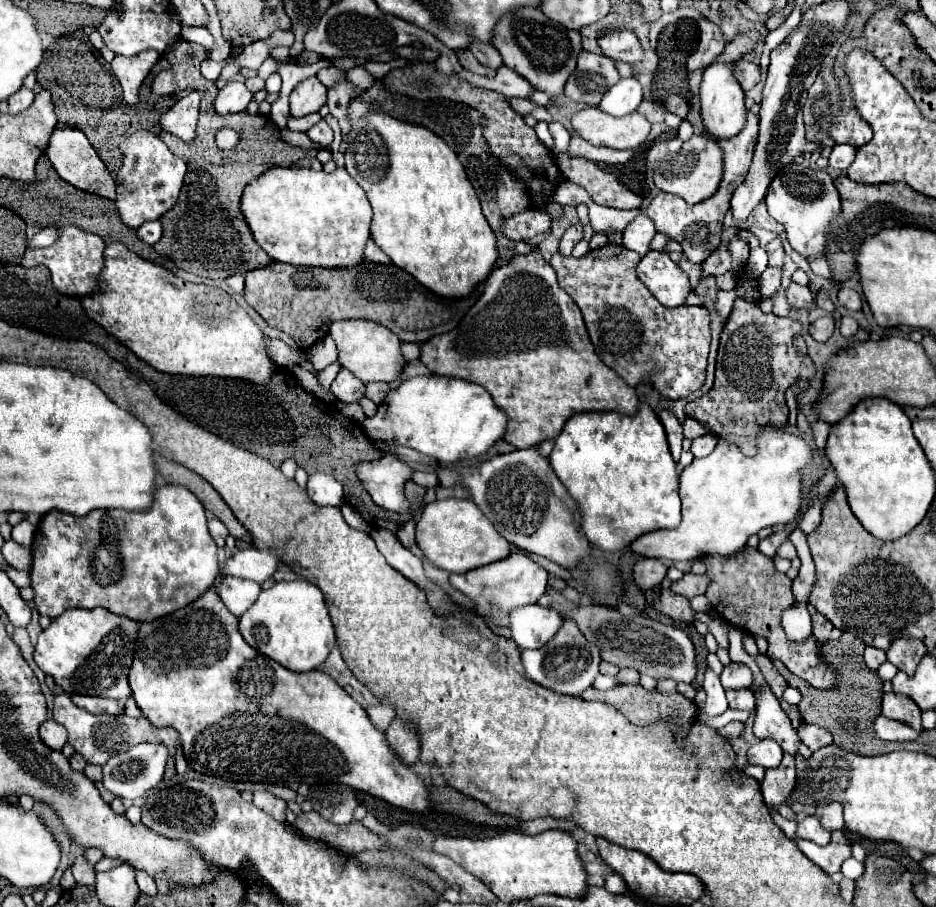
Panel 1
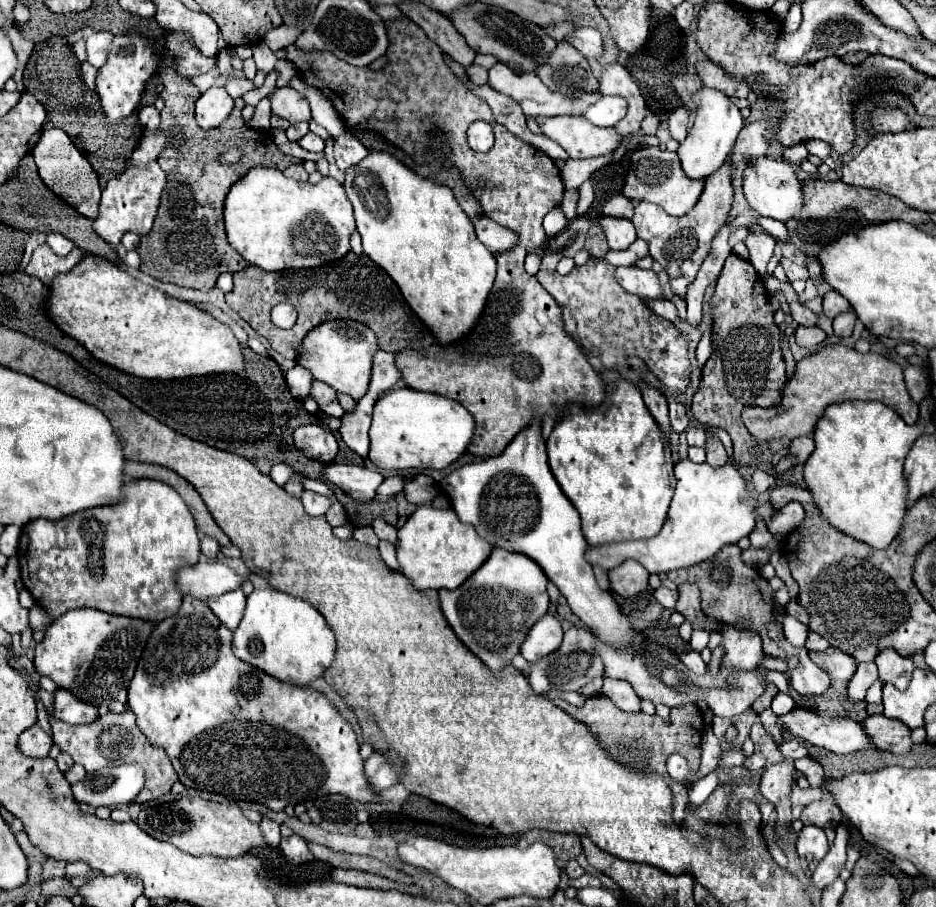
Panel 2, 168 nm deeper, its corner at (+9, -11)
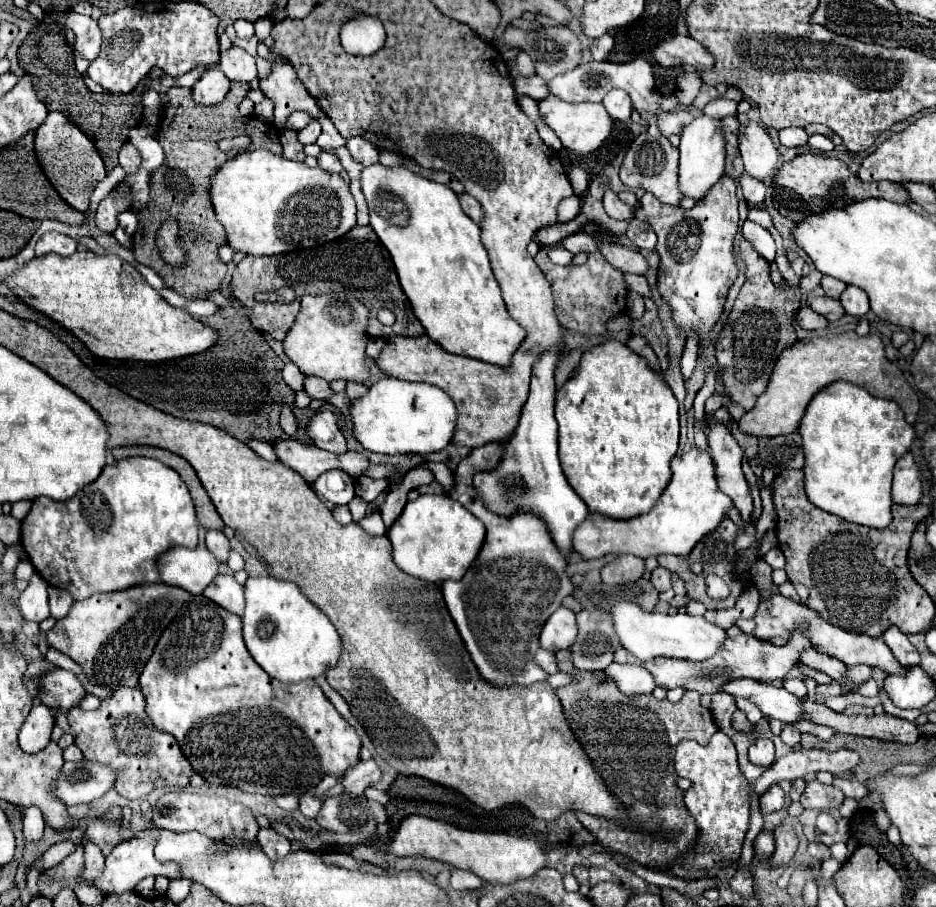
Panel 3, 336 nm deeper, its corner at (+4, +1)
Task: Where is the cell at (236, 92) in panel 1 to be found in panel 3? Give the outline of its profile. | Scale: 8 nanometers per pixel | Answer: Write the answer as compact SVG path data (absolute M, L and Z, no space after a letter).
M210 67L194 83L192 99L194 103L200 103L200 105L216 105L226 97L228 89L230 89L228 77L218 67Z

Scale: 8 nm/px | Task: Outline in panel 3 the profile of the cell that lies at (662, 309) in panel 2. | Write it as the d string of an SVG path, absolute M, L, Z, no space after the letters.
M624 273L624 281L626 281L628 291L636 291L636 293L640 293L642 297L648 297L648 295L650 295L650 289L648 289L648 283L646 283L646 277L644 277L644 275Z

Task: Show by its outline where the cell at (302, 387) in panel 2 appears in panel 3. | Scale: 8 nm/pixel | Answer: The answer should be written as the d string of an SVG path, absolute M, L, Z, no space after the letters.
M286 363L282 369L282 379L284 383L292 389L292 391L300 391L304 387L304 375L300 373L300 369L294 363Z

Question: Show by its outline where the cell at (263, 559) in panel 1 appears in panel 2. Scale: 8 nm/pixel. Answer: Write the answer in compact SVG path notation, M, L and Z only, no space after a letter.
M209 561L183 567L177 575L177 585L183 595L199 597L205 601L207 597L241 589L243 577L219 561Z

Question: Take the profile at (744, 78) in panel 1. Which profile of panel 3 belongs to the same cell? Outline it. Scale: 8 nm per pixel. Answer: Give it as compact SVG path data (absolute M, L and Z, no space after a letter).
M668 35L664 41L660 41L654 47L654 59L662 67L674 67L674 65L692 65L698 73L704 69L712 69L714 61L712 55L692 37L686 35Z

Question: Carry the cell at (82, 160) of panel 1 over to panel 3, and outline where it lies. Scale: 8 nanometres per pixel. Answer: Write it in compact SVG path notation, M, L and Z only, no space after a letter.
M50 111L44 119L44 123L36 129L34 135L34 149L38 163L52 183L52 187L58 191L58 195L74 209L88 211L90 195L98 181L106 177L106 169L102 163L100 153L96 151L94 143L60 111Z

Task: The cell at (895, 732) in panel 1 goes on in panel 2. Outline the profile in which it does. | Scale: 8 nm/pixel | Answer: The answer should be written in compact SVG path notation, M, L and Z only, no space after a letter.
M793 709L791 713L781 715L779 723L801 741L825 747L827 751L837 755L875 749L875 745L871 745L871 739L867 739L863 725L853 719L819 717L805 709Z

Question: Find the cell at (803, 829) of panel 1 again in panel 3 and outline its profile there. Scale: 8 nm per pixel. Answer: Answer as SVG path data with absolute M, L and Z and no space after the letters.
M822 811L822 813L818 815L816 827L820 829L820 833L828 833L828 835L834 835L834 833L836 833L836 829L838 829L838 823L836 823L836 819L834 819L830 813Z

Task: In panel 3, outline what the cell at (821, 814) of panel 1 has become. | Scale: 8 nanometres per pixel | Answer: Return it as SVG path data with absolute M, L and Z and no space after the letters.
M808 781L800 803L806 809L816 809L816 811L828 811L834 807L840 807L844 801L844 793L836 785L822 785L820 781Z

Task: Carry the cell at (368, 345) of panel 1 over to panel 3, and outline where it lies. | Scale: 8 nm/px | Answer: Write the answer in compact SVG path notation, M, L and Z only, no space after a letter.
M326 293L326 295L306 295L300 301L300 313L282 341L284 353L304 375L322 377L326 381L360 381L368 379L366 359L366 323L368 307L344 293Z

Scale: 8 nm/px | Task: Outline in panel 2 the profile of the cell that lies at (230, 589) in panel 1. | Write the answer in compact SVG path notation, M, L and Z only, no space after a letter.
M241 589L237 591L229 591L229 593L223 593L223 595L215 595L215 597L209 597L207 599L207 605L211 607L211 611L219 617L219 621L235 631L241 617L243 617L243 611L245 611L245 593Z

